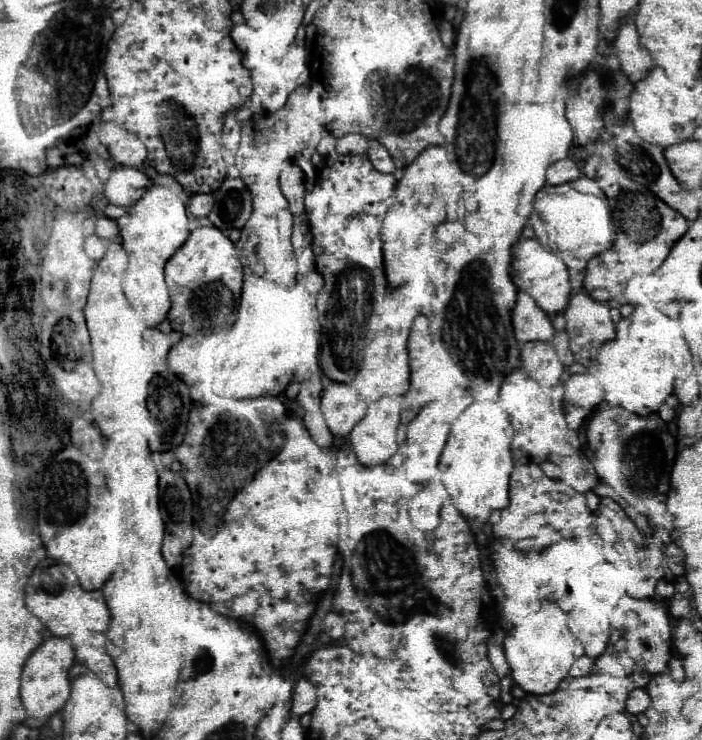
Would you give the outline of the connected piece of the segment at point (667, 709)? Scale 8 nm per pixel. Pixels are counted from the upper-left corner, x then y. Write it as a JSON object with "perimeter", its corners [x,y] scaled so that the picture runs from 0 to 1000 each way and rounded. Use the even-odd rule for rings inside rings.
{"perimeter":[[[932,912],[923,926],[920,934],[929,942],[929,955],[937,966],[943,969],[966,969],[969,966],[969,955],[972,955],[972,945],[966,939],[966,923],[952,912]]]}

